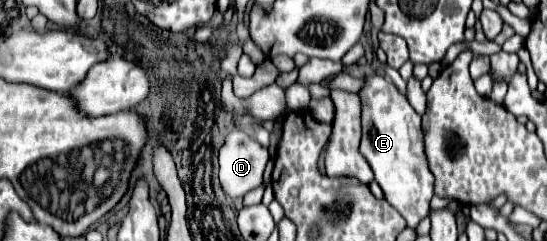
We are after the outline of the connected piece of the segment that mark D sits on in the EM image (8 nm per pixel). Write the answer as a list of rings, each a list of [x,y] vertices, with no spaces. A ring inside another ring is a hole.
[[[233,129],[219,151],[219,181],[229,199],[241,199],[263,181],[269,151],[249,135]]]

